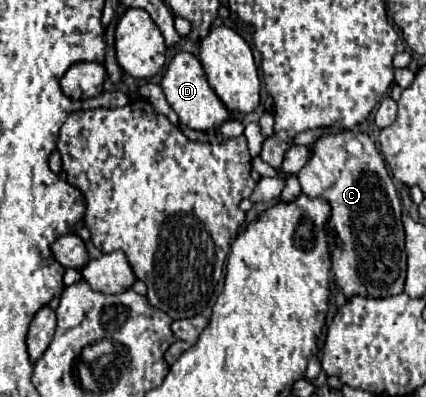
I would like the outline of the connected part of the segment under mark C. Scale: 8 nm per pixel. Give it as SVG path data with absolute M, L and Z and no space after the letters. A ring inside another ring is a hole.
M345 131L323 137L313 143L313 155L303 171L297 173L301 189L307 197L325 199L331 207L327 229L339 237L341 245L331 249L331 271L345 297L387 297L403 291L407 253L401 223L401 201L369 135L361 131ZM357 139L363 145L361 155L351 155L347 143Z

